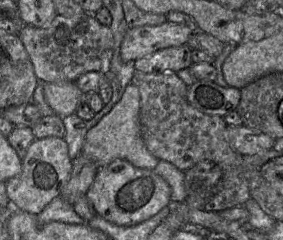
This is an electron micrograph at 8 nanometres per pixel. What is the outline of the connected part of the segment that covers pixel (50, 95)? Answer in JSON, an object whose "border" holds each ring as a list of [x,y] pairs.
{"border":[[[59,81],[43,84],[44,98],[55,114],[64,118],[72,115],[81,101],[84,93],[75,81]]]}

